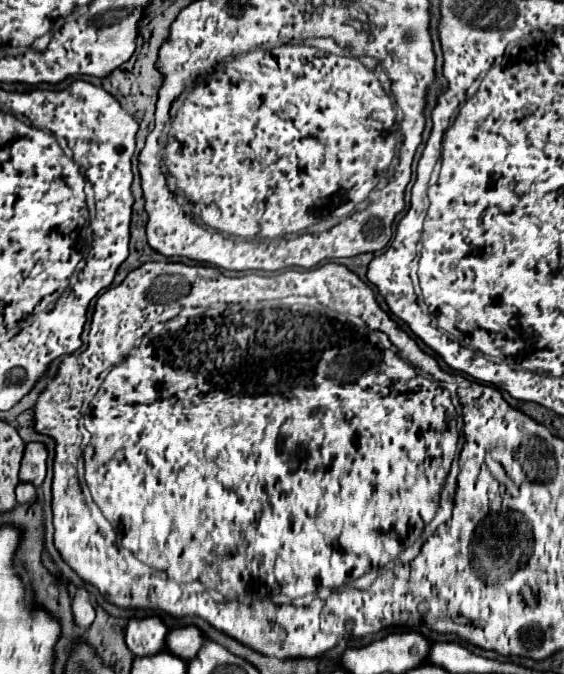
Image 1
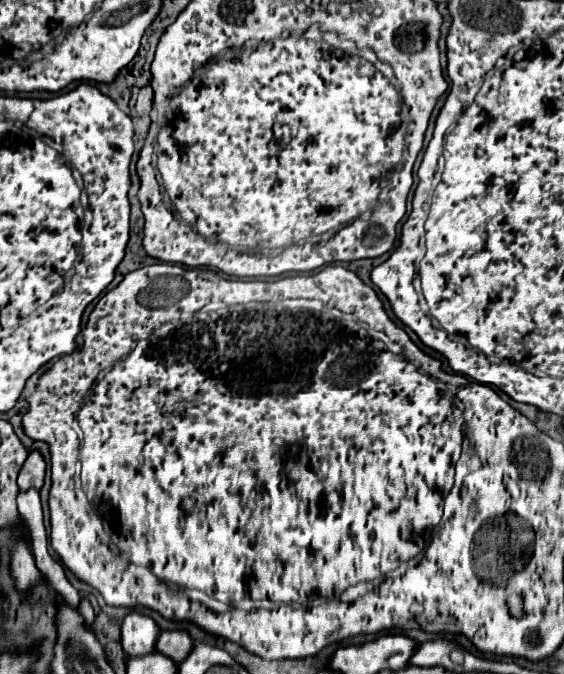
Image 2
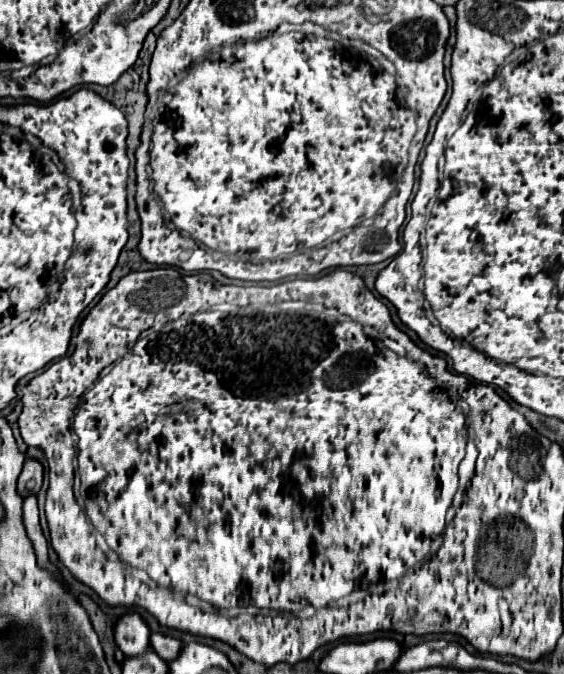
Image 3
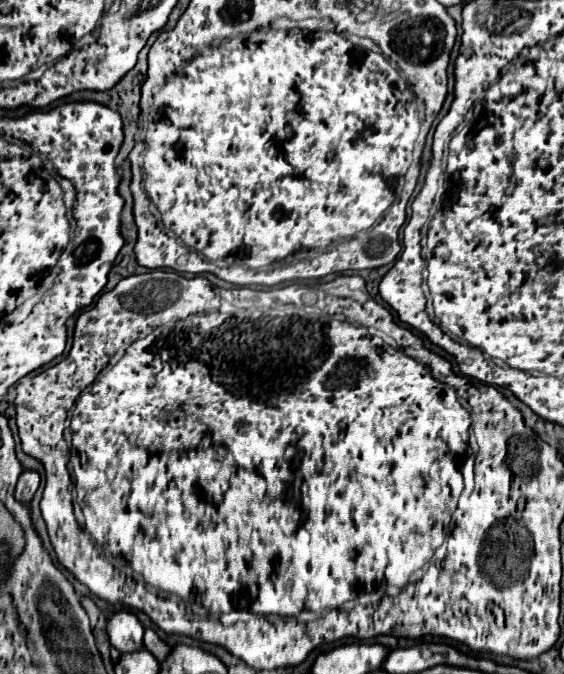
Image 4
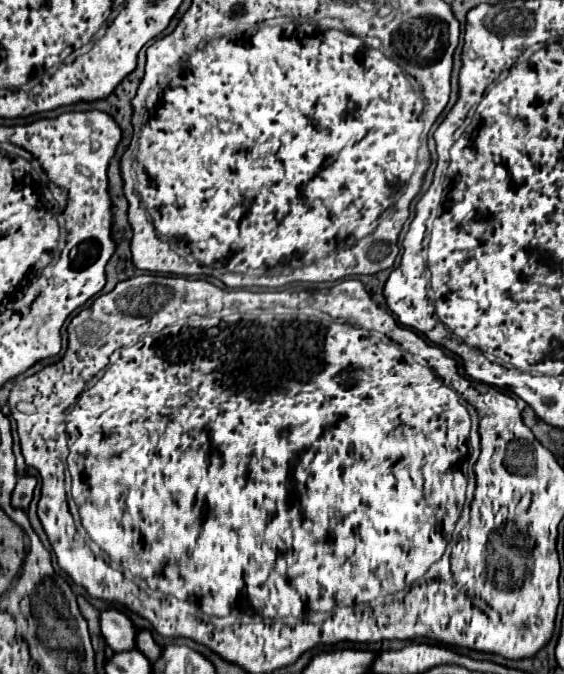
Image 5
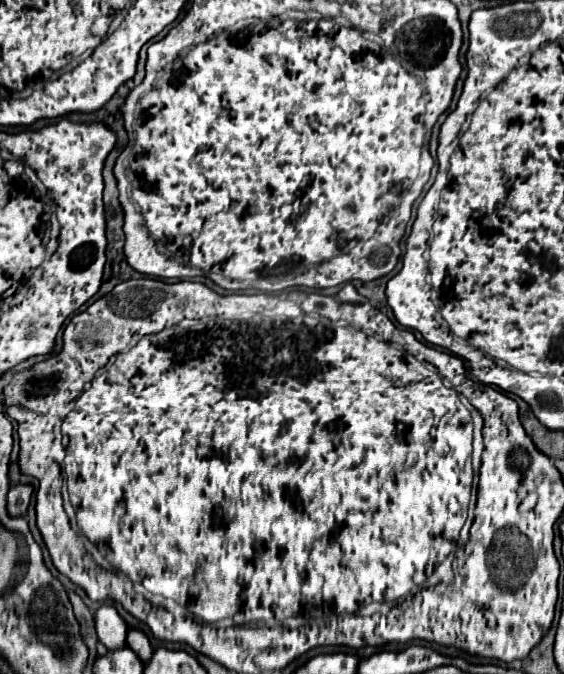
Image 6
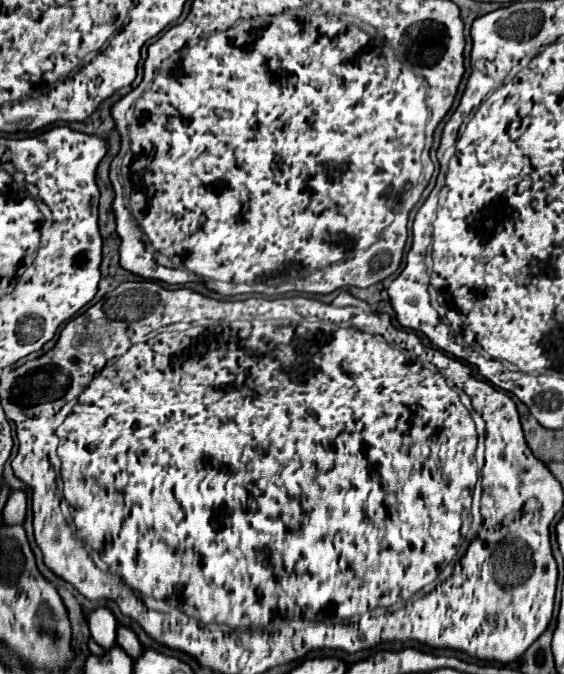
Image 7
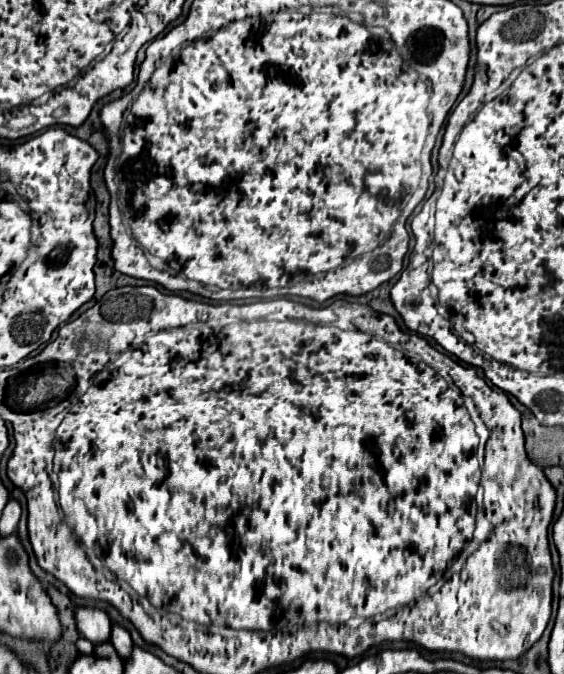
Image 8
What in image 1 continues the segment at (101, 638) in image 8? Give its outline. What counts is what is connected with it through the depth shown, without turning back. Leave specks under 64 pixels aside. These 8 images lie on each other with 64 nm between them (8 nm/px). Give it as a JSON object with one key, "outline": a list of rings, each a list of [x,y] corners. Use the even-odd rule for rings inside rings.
{"outline":[[[158,616],[132,618],[126,626],[126,646],[134,656],[152,656],[164,650],[168,628]]]}

